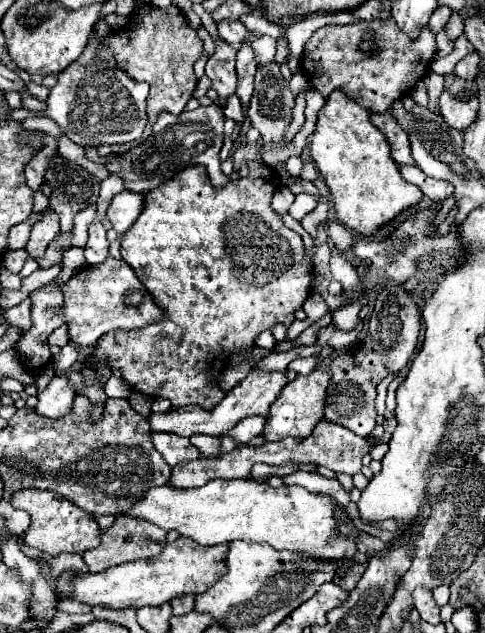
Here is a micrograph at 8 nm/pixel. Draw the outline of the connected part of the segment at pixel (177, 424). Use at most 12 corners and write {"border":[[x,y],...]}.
{"border":[[253,370],[213,412],[149,414],[151,432],[219,436],[265,416],[287,372]]}

